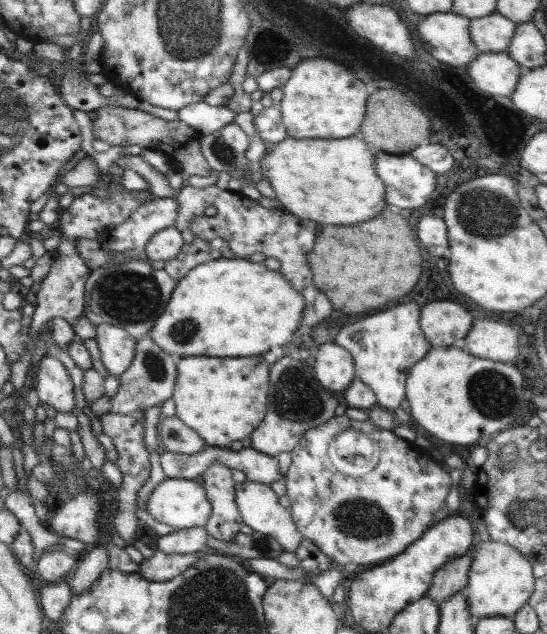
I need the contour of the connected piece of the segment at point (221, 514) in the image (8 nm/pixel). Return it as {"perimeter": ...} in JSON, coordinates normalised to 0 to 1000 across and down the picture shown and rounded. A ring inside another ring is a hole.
{"perimeter":[[[389,730],[355,757],[373,768],[386,792],[386,814],[373,830],[384,849],[419,855],[437,841],[442,820],[430,790],[430,763],[422,740],[406,730]]]}

